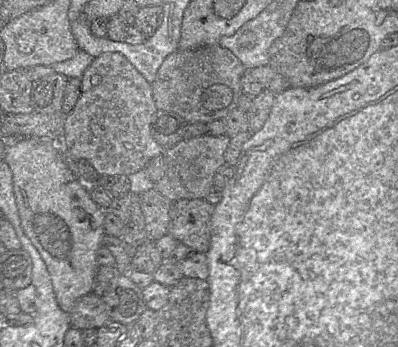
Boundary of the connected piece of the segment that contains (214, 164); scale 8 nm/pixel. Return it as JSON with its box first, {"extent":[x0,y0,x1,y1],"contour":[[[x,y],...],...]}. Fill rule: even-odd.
{"extent":[155,135,230,202],"contour":[[[202,135],[191,139],[183,139],[171,148],[165,148],[162,156],[165,162],[165,174],[155,184],[155,189],[176,202],[182,199],[205,199],[214,187],[216,173],[226,165],[225,151],[230,143],[227,135]]]}

